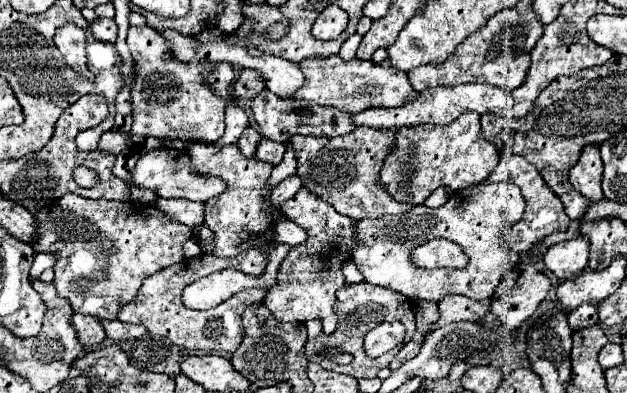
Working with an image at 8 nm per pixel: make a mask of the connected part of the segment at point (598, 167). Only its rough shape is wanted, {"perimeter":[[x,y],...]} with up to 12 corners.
{"perimeter":[[588,145],[570,181],[588,201],[602,201],[602,159]]}

